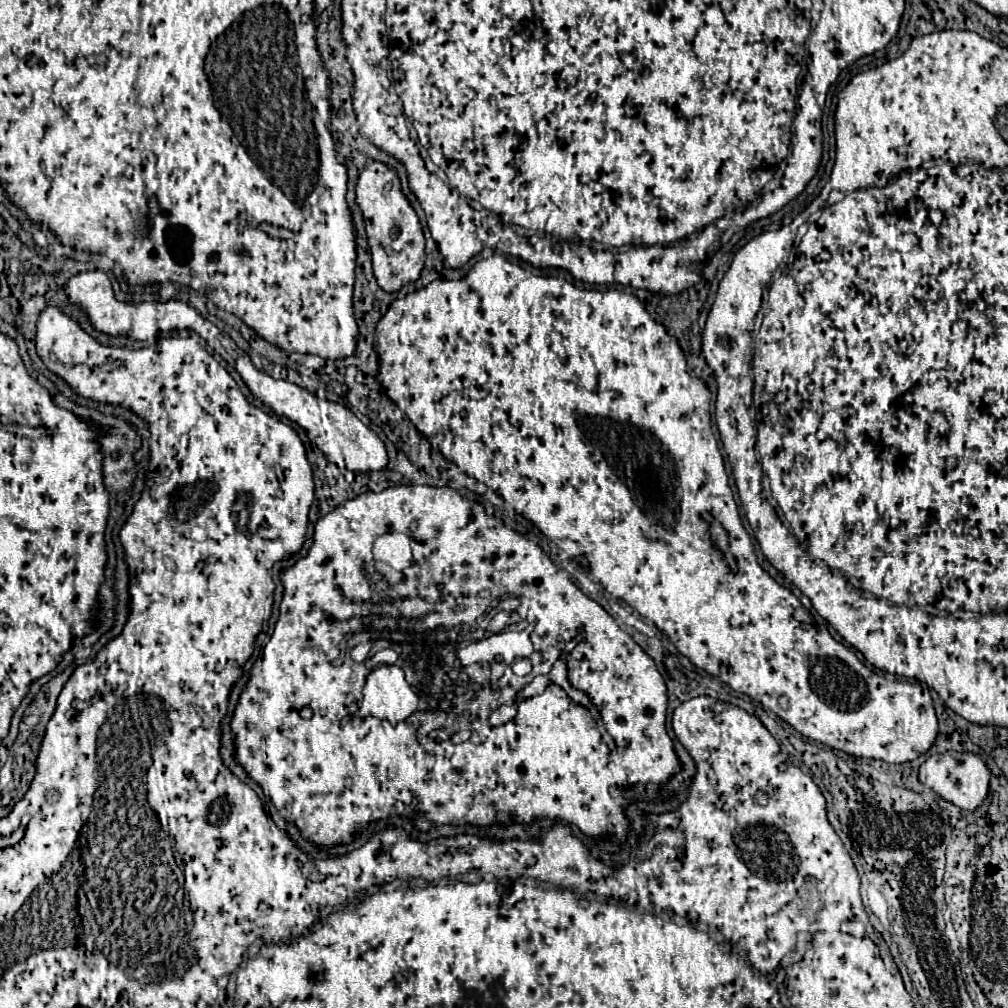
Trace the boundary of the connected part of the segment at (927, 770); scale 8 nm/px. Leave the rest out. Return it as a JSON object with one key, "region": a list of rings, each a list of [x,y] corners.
{"region":[[[944,752],[932,754],[918,770],[918,778],[922,784],[930,786],[944,800],[956,804],[962,810],[976,810],[990,792],[990,768],[984,758],[974,752]]]}

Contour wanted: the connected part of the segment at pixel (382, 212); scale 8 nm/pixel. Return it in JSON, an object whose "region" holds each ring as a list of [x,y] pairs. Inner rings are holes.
{"region":[[[368,162],[356,184],[356,204],[362,212],[372,266],[378,286],[384,292],[398,292],[410,282],[416,282],[424,268],[424,234],[416,212],[400,192],[400,180],[394,170],[380,162]]]}

